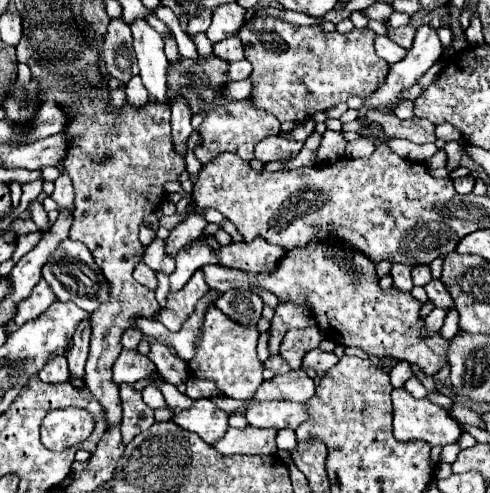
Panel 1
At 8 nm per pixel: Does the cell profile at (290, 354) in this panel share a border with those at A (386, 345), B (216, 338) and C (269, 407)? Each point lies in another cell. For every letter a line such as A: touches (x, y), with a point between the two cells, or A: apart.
A: touches (321, 331)
B: apart
C: apart

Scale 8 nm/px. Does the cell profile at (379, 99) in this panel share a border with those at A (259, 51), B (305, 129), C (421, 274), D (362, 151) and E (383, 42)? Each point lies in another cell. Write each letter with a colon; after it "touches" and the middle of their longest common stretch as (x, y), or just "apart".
A: touches (377, 83)
B: apart
C: apart
D: apart
E: touches (400, 59)

